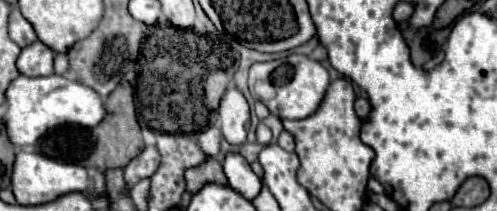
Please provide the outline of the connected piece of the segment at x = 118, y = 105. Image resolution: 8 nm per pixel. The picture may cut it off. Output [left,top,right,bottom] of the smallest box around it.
[39,79,143,169]

